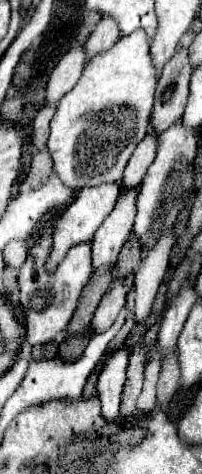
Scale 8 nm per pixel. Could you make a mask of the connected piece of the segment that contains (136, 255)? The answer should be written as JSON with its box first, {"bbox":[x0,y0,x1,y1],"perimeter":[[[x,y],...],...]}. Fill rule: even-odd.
{"bbox":[115,238,141,278],"perimeter":[[[127,238],[125,240],[125,246],[121,248],[121,254],[119,254],[119,260],[117,260],[117,272],[115,272],[115,278],[121,278],[123,274],[131,274],[133,270],[137,270],[141,262],[141,244],[139,244],[139,238]]]}

